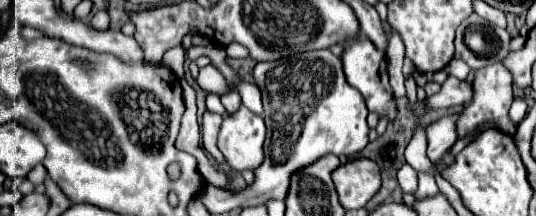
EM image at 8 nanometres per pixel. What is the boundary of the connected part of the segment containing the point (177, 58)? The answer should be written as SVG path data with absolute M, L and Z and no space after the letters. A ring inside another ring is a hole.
M181 46L167 50L163 56L163 64L167 64L179 78L183 78L183 62L185 62L185 50Z

